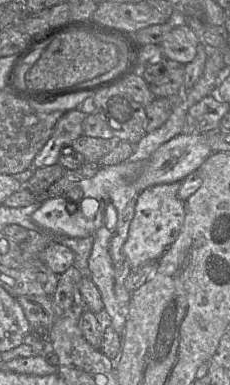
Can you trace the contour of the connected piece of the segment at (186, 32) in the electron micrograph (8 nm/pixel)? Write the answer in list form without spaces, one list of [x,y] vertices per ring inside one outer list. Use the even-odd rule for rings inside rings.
[[[176,25],[160,43],[164,56],[182,64],[191,62],[201,43],[198,35],[187,25]]]

